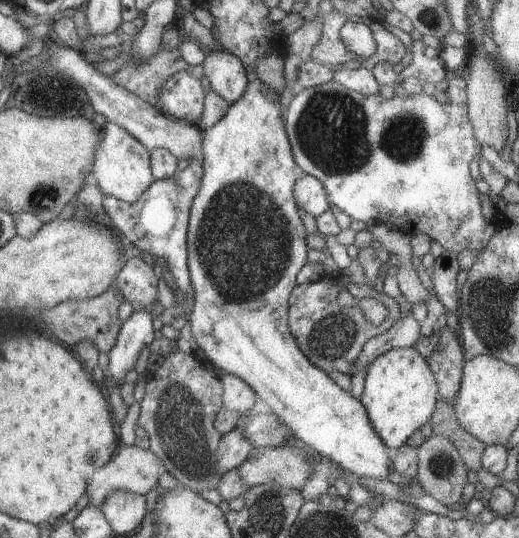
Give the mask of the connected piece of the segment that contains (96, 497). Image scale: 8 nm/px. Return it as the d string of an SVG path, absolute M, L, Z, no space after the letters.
M134 445L118 446L116 456L103 464L95 473L92 473L86 487L86 494L89 498L88 504L92 503L101 508L99 504L103 501L103 498L112 494L114 490L146 495L152 486L157 485L158 477L164 470L161 461L149 449L137 448Z

